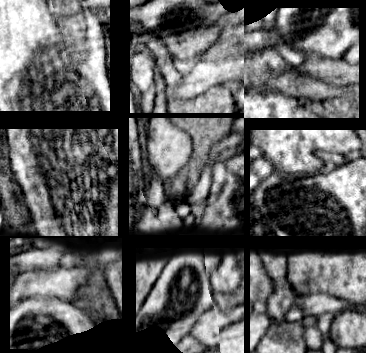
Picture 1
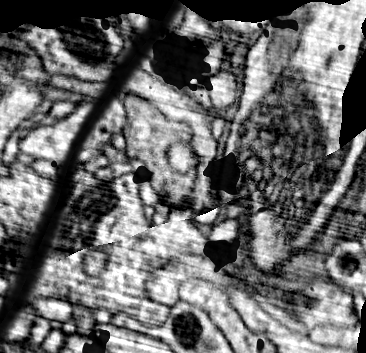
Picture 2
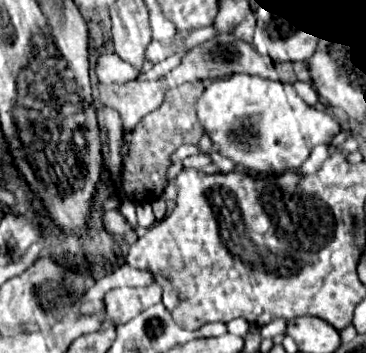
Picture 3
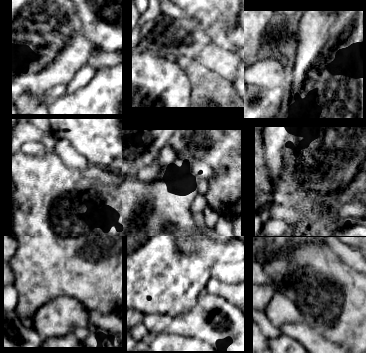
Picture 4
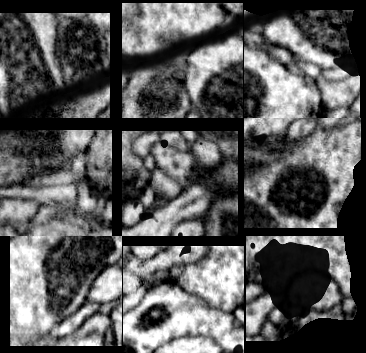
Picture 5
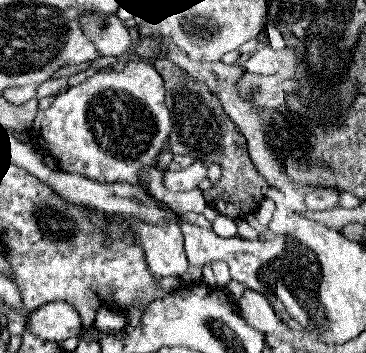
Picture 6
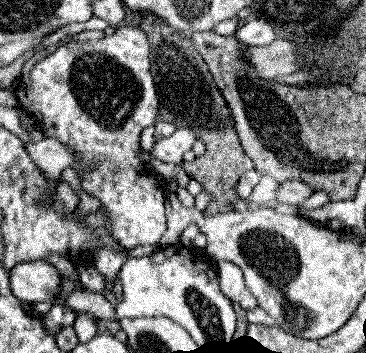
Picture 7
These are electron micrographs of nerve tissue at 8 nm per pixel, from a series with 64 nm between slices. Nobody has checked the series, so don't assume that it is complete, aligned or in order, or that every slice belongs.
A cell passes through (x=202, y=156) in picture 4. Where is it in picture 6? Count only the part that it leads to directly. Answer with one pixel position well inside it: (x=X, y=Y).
(x=200, y=128)

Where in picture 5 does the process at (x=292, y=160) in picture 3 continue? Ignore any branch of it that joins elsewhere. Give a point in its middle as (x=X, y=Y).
(x=250, y=106)

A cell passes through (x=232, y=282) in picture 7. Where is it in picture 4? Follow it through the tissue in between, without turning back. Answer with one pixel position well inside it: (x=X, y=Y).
(x=281, y=311)

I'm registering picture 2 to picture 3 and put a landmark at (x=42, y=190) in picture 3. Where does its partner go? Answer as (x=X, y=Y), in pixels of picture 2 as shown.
(x=315, y=200)

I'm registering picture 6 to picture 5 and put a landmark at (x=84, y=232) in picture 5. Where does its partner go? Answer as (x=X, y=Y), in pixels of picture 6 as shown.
(x=266, y=245)

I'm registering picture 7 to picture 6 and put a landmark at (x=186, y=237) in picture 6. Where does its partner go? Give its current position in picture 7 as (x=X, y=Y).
(x=165, y=205)

